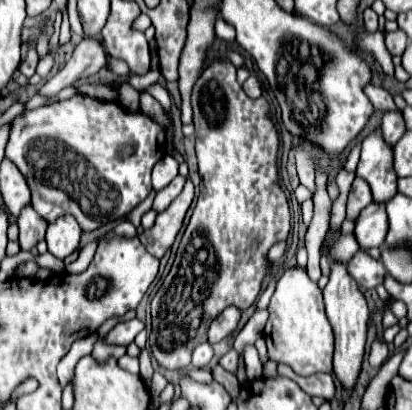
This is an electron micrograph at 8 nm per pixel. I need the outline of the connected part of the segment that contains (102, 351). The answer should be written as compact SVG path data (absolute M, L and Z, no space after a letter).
M99 334L99 340L94 343L94 349L92 349L92 357L98 359L98 361L104 361L108 357L116 357L119 359L122 355L126 354L126 347L121 345L112 345L105 342L105 337Z

